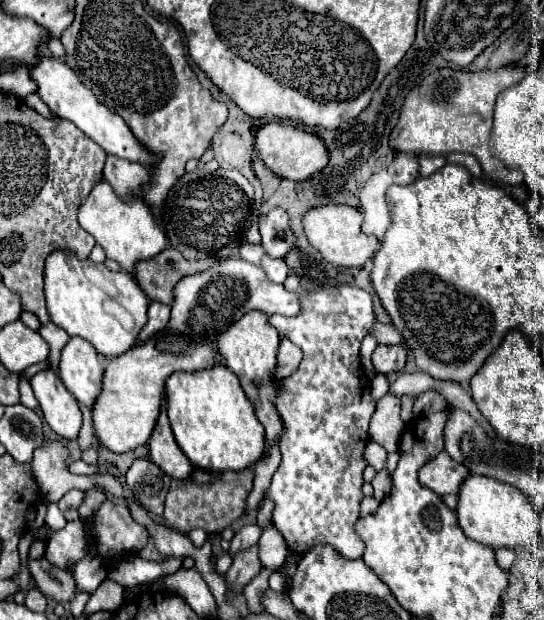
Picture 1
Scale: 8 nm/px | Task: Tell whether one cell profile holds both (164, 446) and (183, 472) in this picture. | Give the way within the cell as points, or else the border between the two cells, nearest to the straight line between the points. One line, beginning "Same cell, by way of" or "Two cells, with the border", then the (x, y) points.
Same cell, by way of (184, 464)

